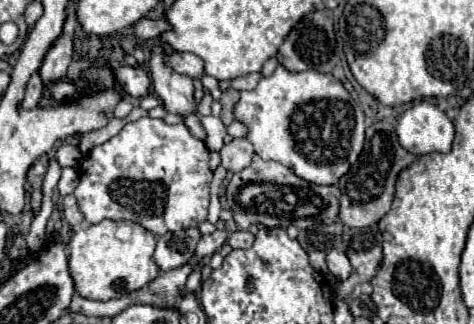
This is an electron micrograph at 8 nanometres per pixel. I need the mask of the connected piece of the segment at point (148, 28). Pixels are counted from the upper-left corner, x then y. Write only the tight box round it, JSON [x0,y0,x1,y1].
[133,17,165,39]

